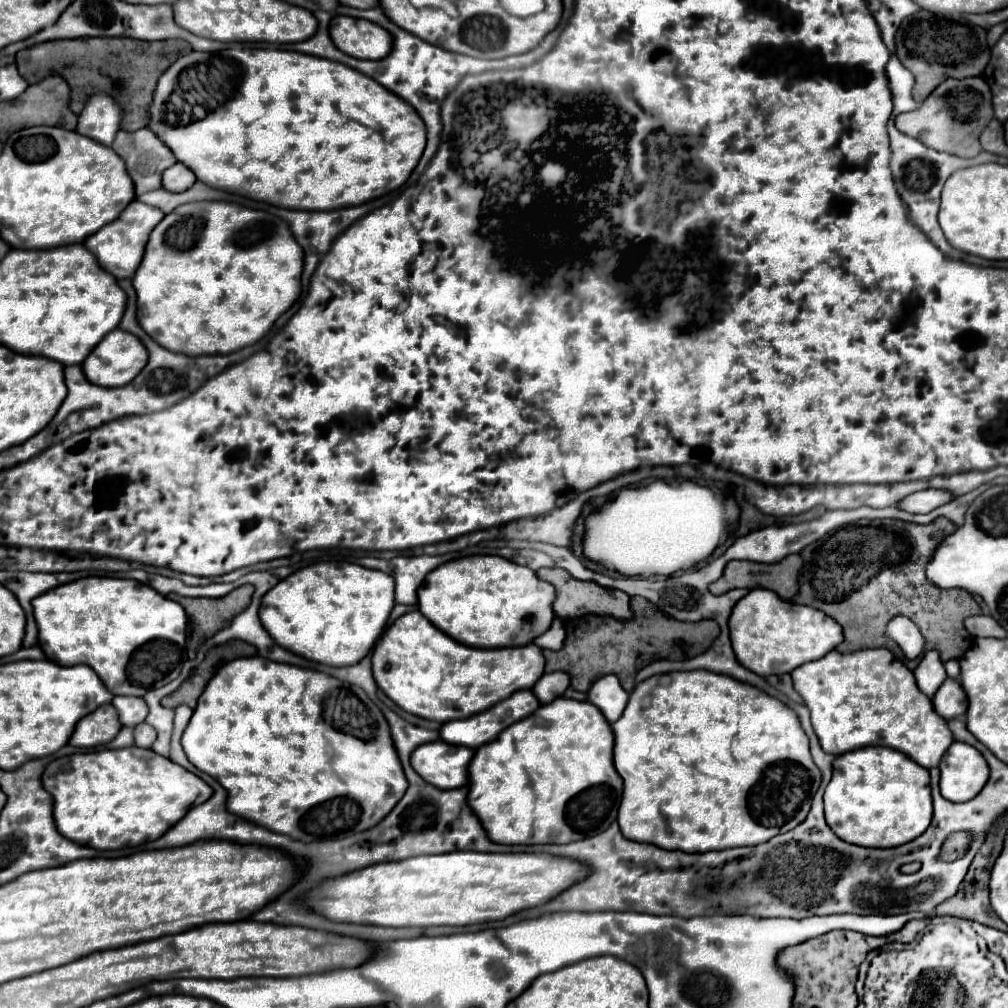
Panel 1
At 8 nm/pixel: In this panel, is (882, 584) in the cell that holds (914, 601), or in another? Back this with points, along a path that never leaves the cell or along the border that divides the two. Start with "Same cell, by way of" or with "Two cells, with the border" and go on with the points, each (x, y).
Same cell, by way of (917, 602), (915, 608), (892, 598)

